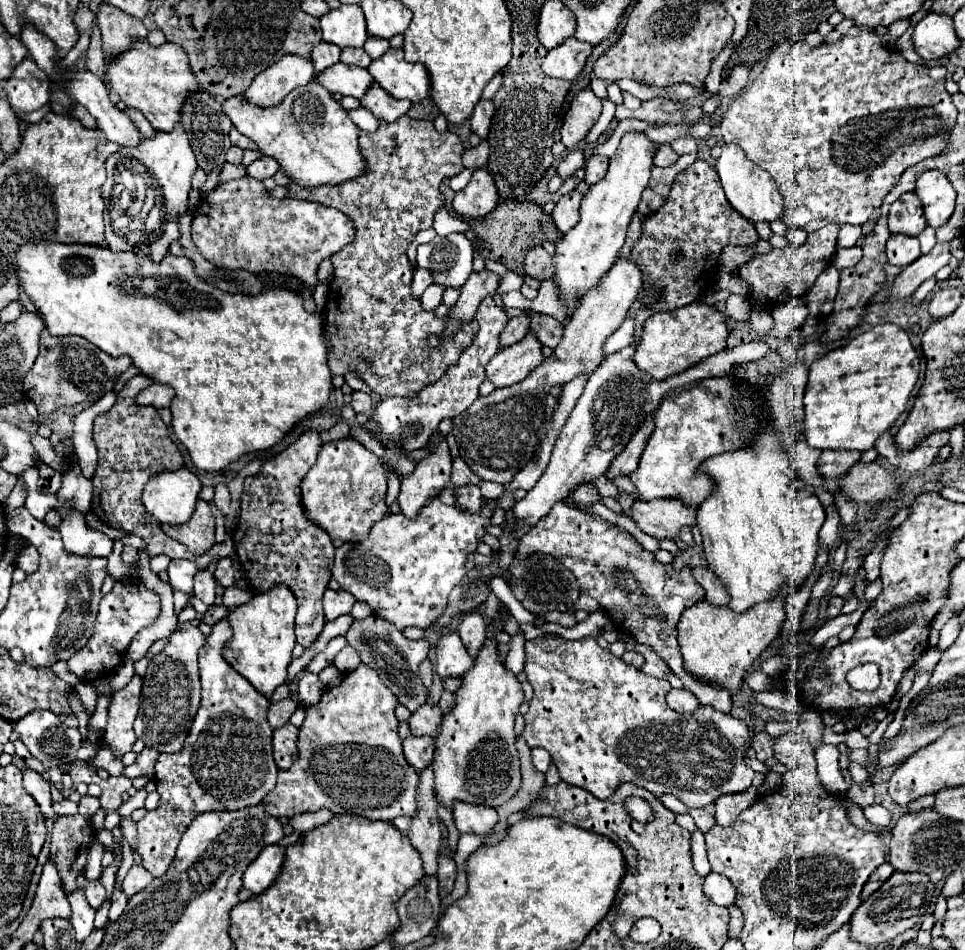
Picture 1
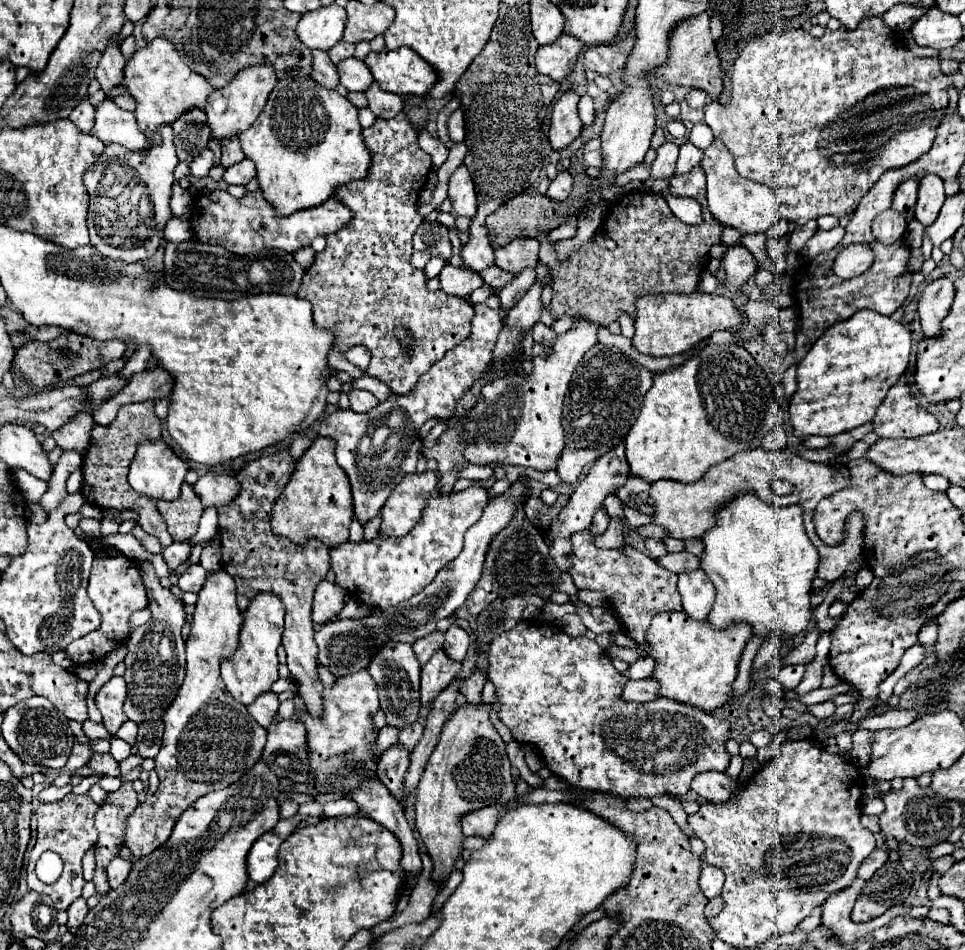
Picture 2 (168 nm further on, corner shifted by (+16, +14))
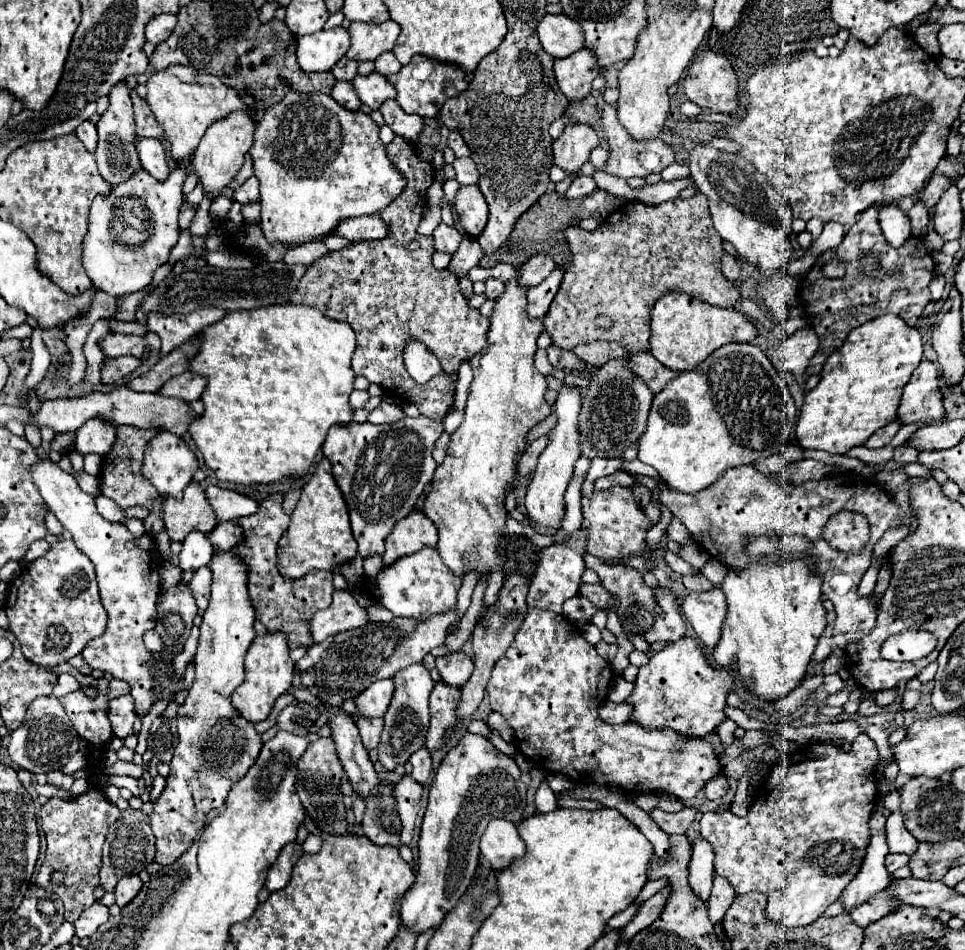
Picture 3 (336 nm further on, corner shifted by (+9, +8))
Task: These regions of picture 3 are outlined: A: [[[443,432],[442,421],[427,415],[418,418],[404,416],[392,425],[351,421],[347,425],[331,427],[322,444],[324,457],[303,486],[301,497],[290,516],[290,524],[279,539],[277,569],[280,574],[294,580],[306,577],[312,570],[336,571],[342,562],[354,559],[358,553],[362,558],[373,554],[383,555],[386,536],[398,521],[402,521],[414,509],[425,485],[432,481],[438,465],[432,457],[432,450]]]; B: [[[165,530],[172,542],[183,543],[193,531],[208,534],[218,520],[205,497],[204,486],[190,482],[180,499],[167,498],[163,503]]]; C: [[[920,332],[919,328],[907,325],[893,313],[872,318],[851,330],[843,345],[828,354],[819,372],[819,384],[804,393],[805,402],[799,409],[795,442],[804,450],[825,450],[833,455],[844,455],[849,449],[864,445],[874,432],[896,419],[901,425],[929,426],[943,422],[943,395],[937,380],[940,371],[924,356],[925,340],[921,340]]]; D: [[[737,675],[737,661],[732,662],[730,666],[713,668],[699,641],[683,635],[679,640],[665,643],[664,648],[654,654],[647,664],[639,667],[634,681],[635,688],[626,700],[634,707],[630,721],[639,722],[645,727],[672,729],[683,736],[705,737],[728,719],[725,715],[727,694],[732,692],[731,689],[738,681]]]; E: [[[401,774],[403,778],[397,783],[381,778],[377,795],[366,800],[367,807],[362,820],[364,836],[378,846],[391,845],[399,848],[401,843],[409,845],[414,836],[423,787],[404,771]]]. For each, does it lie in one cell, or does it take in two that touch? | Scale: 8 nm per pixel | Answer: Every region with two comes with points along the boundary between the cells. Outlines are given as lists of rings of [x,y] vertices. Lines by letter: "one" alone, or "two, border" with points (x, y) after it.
A: two, border (324, 457), (331, 464), (331, 475), (347, 506), (349, 525), (358, 552)
B: one
C: two, border (924, 356), (903, 386), (896, 410), (897, 418)
D: one
E: two, border (392, 783), (392, 794), (401, 824), (399, 832), (401, 842)

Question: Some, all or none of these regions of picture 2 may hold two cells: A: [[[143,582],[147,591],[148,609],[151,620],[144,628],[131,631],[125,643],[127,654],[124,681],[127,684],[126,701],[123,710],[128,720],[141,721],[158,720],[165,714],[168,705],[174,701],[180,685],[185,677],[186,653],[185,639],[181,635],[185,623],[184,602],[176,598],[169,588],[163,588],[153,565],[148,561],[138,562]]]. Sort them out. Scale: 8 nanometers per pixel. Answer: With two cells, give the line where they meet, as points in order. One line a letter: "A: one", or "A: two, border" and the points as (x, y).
A: one

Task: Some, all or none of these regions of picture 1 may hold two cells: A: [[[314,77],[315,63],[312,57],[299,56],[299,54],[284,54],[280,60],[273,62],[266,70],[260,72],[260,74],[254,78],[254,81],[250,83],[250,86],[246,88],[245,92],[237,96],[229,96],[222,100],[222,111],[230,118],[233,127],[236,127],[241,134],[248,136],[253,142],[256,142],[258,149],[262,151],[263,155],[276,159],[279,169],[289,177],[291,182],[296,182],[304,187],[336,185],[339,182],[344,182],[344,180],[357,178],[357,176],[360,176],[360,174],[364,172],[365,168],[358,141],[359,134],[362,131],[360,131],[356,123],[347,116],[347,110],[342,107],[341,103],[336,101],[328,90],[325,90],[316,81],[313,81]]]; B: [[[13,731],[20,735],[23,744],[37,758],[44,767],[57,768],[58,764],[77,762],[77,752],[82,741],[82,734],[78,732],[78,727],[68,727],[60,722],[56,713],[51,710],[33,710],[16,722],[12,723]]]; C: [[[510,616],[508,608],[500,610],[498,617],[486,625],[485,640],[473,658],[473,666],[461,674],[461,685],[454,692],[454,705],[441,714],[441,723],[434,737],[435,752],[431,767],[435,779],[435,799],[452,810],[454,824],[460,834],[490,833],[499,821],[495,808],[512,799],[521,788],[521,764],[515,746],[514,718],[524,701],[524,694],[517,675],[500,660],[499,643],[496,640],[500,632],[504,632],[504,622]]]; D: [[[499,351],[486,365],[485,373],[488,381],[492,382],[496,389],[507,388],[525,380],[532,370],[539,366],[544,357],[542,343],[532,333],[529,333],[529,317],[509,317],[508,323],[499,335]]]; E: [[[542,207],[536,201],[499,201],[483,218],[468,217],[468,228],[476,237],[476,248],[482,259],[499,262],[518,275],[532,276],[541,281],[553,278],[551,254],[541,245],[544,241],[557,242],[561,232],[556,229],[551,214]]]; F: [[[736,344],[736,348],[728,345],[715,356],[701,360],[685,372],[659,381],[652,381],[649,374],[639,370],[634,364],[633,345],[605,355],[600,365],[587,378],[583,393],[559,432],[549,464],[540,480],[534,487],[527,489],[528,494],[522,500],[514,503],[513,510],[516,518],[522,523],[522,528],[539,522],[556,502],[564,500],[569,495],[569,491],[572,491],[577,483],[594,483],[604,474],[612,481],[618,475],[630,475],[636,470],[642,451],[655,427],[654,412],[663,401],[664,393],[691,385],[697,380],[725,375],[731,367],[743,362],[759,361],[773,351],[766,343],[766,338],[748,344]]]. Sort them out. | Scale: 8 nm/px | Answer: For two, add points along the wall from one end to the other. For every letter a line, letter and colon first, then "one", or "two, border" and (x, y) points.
A: two, border (312, 81), (292, 89), (279, 102), (269, 106), (252, 103), (243, 92)
B: one
C: two, border (452, 808), (452, 805), (457, 800), (461, 800), (490, 805), (494, 809)
D: two, border (528, 333), (511, 345), (499, 349)
E: two, border (540, 245), (534, 245), (525, 254), (522, 266), (525, 274)
F: two, border (653, 412), (649, 412), (632, 432), (623, 447), (611, 460), (606, 473)

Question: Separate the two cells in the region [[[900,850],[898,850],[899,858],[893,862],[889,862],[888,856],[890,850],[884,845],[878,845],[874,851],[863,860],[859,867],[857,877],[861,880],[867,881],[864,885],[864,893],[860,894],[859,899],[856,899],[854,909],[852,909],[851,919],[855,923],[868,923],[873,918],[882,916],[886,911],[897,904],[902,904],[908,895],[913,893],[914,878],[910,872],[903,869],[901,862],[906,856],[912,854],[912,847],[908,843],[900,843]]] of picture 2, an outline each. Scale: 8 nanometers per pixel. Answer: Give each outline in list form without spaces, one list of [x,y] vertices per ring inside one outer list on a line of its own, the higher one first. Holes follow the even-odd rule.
[[[900,843],[899,858],[886,862],[876,874],[867,880],[864,893],[856,899],[851,919],[855,923],[868,923],[873,918],[882,916],[897,904],[902,904],[908,895],[913,893],[914,878],[903,869],[901,862],[912,854],[908,843]]]
[[[878,845],[877,848],[874,848],[874,851],[860,865],[857,877],[864,881],[870,880],[876,874],[876,871],[879,871],[879,868],[889,862],[889,852],[890,850],[884,845]]]

